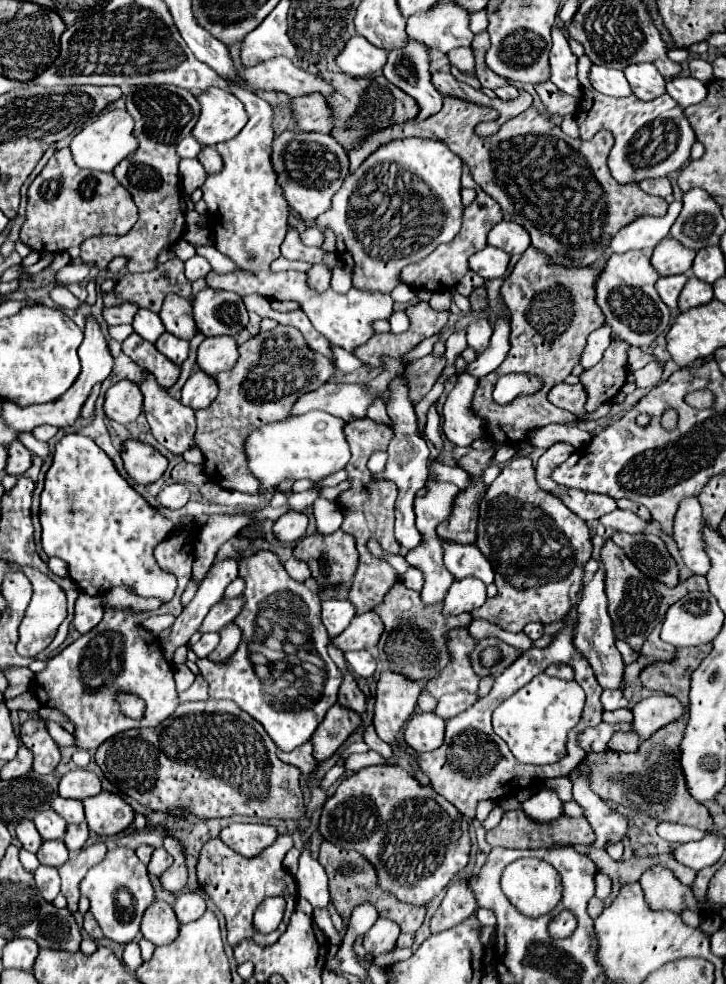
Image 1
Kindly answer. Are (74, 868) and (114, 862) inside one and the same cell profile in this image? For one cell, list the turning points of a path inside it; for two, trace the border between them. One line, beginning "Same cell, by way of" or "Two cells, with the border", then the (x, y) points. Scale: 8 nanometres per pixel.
Two cells, with the border (82, 896), (79, 887), (84, 876), (94, 866), (103, 862), (109, 847)

